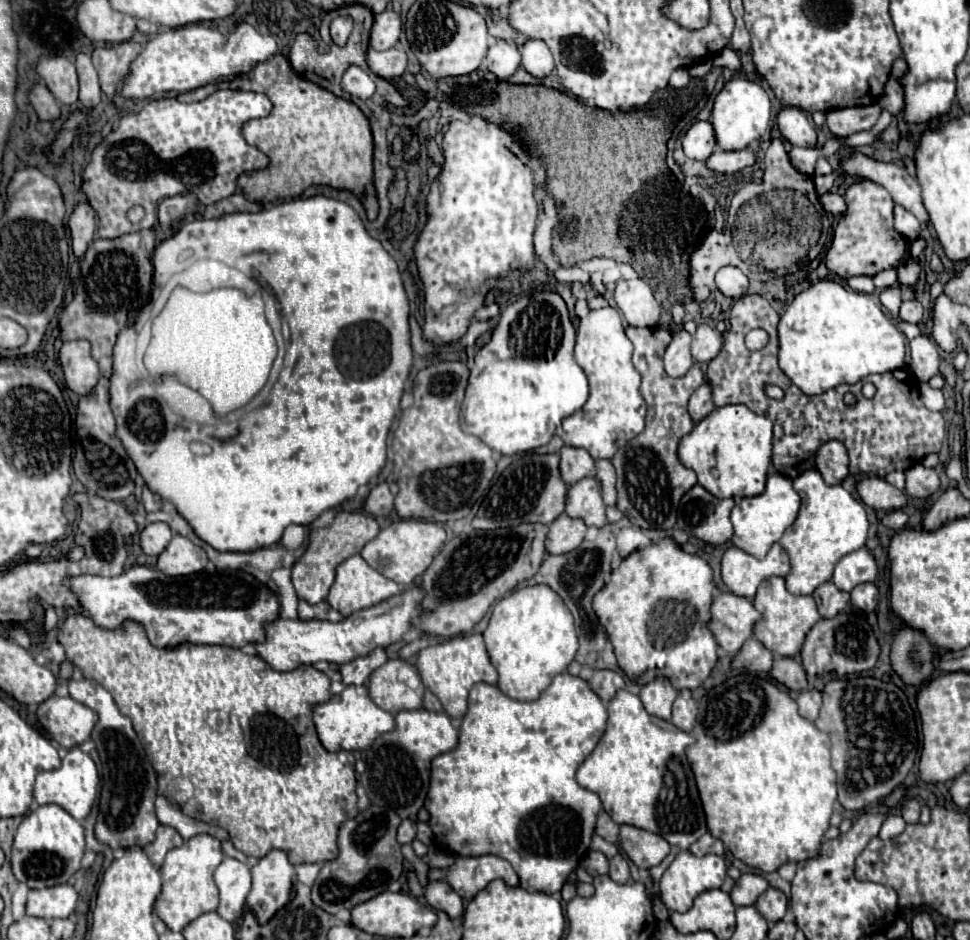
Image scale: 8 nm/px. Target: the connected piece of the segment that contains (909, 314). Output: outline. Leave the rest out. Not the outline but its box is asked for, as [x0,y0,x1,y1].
[900,299,924,323]

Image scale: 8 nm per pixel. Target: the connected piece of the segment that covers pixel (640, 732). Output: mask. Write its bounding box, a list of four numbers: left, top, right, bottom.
[576,689,708,851]

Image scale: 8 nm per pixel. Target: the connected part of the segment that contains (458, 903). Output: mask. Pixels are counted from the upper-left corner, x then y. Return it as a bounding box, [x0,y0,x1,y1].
[426,881,464,919]

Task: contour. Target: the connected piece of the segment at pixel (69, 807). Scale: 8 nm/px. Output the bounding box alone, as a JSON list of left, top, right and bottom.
[34,747,98,821]

